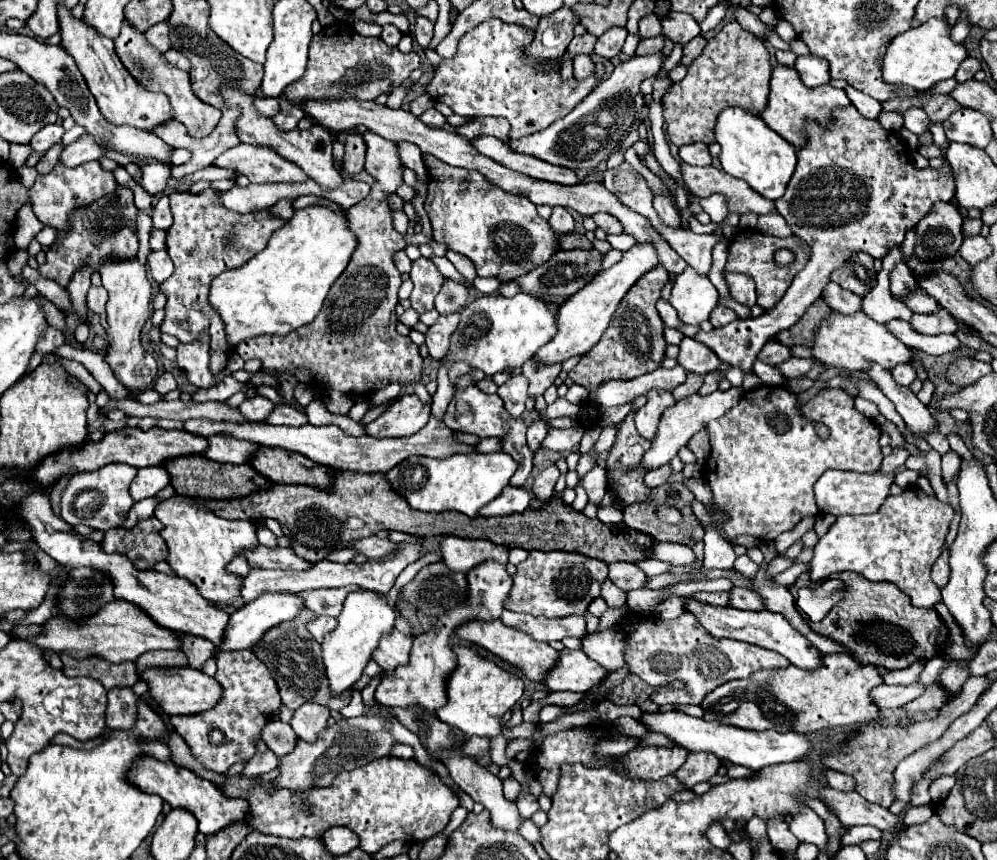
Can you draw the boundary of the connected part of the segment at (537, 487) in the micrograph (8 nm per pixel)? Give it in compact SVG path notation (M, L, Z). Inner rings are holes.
M554 464L548 466L546 470L538 472L536 478L534 478L534 482L532 482L532 488L530 488L532 494L536 498L540 498L540 500L546 500L546 498L554 496L554 484L556 484L558 476L560 476L560 470Z

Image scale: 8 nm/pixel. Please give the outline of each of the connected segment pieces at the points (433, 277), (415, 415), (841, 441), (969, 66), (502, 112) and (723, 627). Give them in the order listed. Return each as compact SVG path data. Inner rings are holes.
M420 256L410 270L410 278L414 282L414 290L410 294L412 300L412 308L416 312L426 312L434 308L434 298L440 292L442 284L444 284L444 276L440 274L440 270L434 266L434 262L430 258Z
M416 394L398 396L386 412L366 426L370 436L402 438L422 430L430 420L430 404L422 402Z
M758 386L746 392L726 416L712 420L706 428L712 450L704 464L704 478L708 478L716 506L726 514L726 522L722 526L714 522L714 526L728 540L740 534L774 540L778 534L792 530L802 518L818 514L812 486L828 468L876 472L884 458L878 444L880 430L854 408L854 398L840 388L826 388L800 406L786 386ZM816 424L824 424L830 430L826 440L816 436Z
M966 58L962 64L960 64L960 68L958 68L958 72L956 72L956 82L966 82L966 80L970 80L970 78L974 78L974 74L980 70L980 62L976 60L976 58Z
M498 18L478 24L460 38L456 56L442 60L426 92L434 100L450 106L460 116L506 118L512 124L510 138L514 140L546 128L548 122L566 116L566 112L570 112L584 96L588 96L596 88L598 76L592 74L582 82L574 78L562 82L560 72L554 76L542 76L542 72L534 72L534 68L546 60L526 60L524 46L528 46L532 38L534 34L526 32L526 28L506 24Z
M694 596L688 598L684 610L694 614L696 620L716 638L732 638L732 640L756 644L766 650L774 650L774 652L782 654L784 658L788 658L794 666L806 668L806 670L818 668L818 664L820 664L822 654L800 632L794 632L794 628L788 624L788 620L784 616L778 616L774 612L768 612L768 610L752 612L752 610L738 610L732 606L712 606L712 604L698 602Z

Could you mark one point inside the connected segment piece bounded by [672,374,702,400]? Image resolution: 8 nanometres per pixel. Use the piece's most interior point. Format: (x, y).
(693, 382)

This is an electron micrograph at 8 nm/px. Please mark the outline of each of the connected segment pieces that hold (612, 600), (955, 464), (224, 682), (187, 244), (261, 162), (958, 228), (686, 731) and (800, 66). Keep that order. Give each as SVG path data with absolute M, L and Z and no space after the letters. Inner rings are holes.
M606 580L602 584L602 594L600 596L606 600L606 604L610 608L618 608L618 606L624 606L626 604L626 592L622 592L620 588L616 588L610 580Z
M948 452L942 456L942 482L948 484L960 468L960 456L956 452Z
M250 650L218 652L216 662L218 670L214 678L218 680L222 690L234 690L234 692L226 692L212 710L190 716L172 716L170 722L174 730L186 740L194 756L206 768L212 768L214 772L228 772L232 764L246 762L256 754L260 732L266 726L266 722L274 716L274 712L282 706L282 702L278 696L278 686L270 676L270 670ZM220 718L224 718L226 722L220 722ZM216 728L224 732L226 740L212 740Z
M208 188L202 194L194 196L188 192L174 192L170 194L170 208L174 222L166 232L166 250L174 260L174 274L160 284L160 292L166 294L164 306L164 322L160 324L160 332L176 336L180 342L194 342L202 334L210 336L210 370L220 374L234 348L230 348L226 340L226 330L220 314L210 308L208 292L210 282L224 270L234 270L244 266L250 258L262 252L278 228L286 222L280 218L270 216L268 210L254 212L254 214L238 214L230 212L222 206L218 198L218 190Z
M234 146L214 160L214 166L234 168L254 184L302 182L308 176L268 146Z
M938 202L916 226L916 254L922 260L942 260L962 244L962 214L954 202Z
M642 712L640 724L648 728L648 732L664 734L668 740L674 742L674 746L682 746L688 752L712 752L722 760L728 760L732 764L740 764L752 770L760 770L764 766L774 766L780 762L796 762L804 760L810 752L810 740L804 734L798 732L750 732L744 728L734 728L730 724L718 724L708 722L704 718L694 718L684 712L656 712L648 714Z
M812 54L798 56L796 64L794 64L794 70L798 72L800 80L810 88L820 86L820 84L828 84L828 80L830 80L826 60L818 58L818 56L812 56Z

